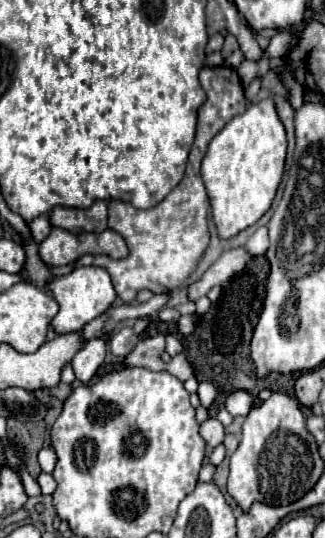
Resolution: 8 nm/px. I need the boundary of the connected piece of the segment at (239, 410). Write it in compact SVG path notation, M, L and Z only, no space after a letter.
M238 390L238 392L232 392L228 398L226 398L226 410L232 414L232 416L248 416L248 412L252 410L252 396L244 390Z

